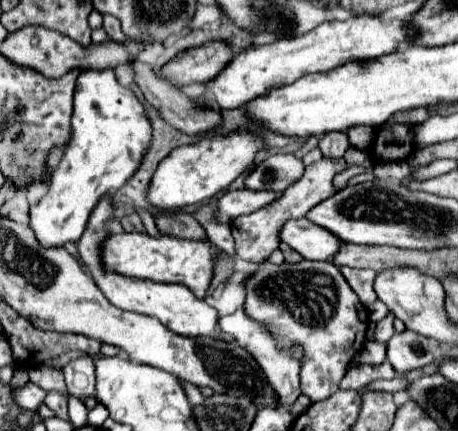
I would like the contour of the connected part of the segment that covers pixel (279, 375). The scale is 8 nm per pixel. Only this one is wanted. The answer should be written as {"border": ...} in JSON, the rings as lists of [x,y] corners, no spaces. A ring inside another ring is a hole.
{"border":[[[238,309],[234,315],[228,317],[220,317],[218,321],[218,329],[224,333],[230,333],[236,337],[236,343],[244,349],[248,349],[248,353],[252,353],[252,357],[256,359],[256,363],[264,369],[264,375],[268,377],[268,385],[272,385],[272,391],[276,393],[278,399],[278,407],[290,407],[296,397],[300,395],[300,361],[296,357],[300,355],[292,355],[292,351],[280,351],[276,349],[276,341],[274,335],[266,331],[264,325],[260,325],[258,321],[252,321],[250,317],[246,317],[244,309]]]}

